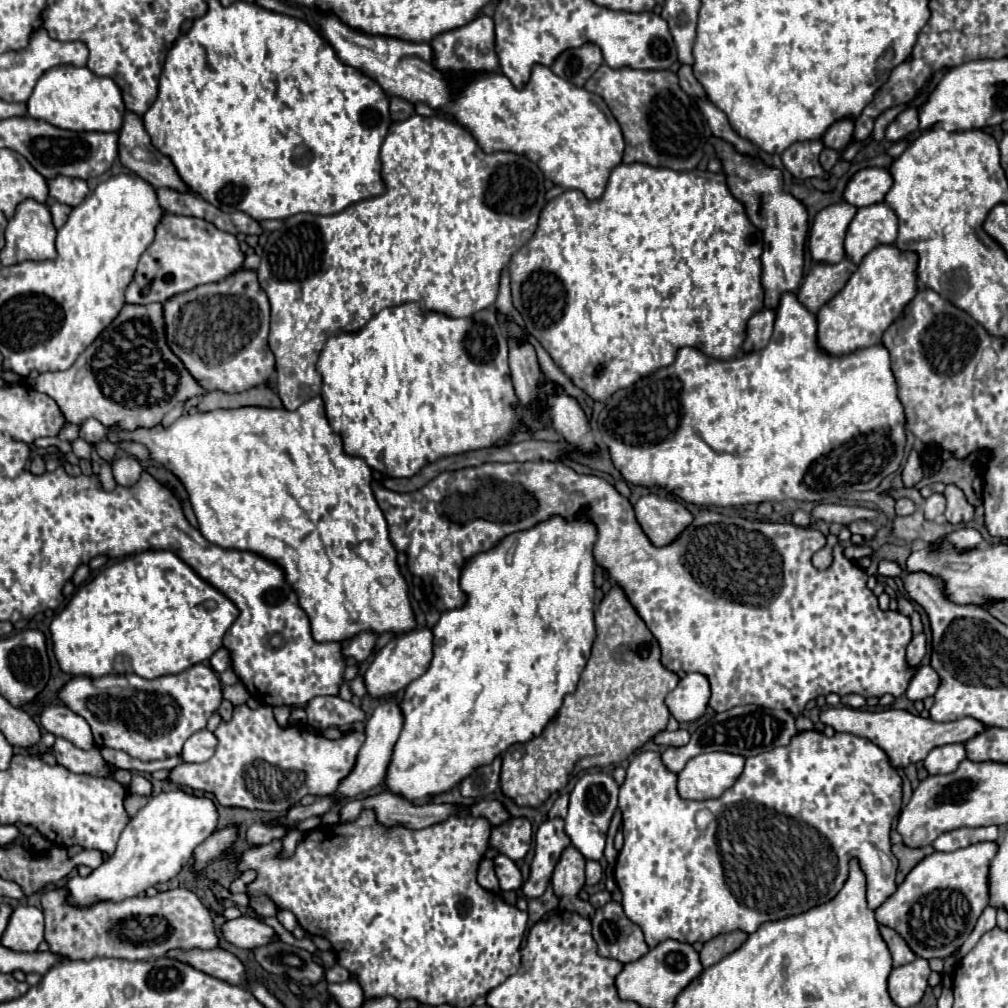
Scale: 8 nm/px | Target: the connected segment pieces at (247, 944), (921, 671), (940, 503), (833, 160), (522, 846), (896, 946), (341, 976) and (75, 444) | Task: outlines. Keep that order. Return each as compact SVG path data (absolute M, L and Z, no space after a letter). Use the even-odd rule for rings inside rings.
M241 916L241 918L225 922L223 936L225 936L225 940L229 940L231 944L235 944L239 948L255 950L259 946L271 944L275 938L275 930L259 920Z
M919 666L913 680L909 682L909 688L907 688L907 698L909 700L923 700L927 696L933 696L935 690L939 686L939 676L937 672L931 668L931 666Z
M933 494L925 500L923 504L923 512L925 512L925 518L927 520L933 520L935 516L943 514L945 512L945 496L943 494Z
M823 148L823 152L821 152L821 166L823 166L825 170L831 170L831 168L837 164L837 160L839 160L839 152L837 152L837 150L827 150L827 148Z
M511 818L499 828L493 828L491 846L511 860L521 860L531 846L531 824L527 818Z
M881 926L879 930L881 930L883 940L885 940L885 944L887 944L889 952L891 952L893 968L905 966L905 964L909 964L909 962L913 962L913 960L917 958L917 956L911 952L911 948L903 942L903 938L901 938L895 930L891 930L891 928L887 928L887 926Z
M335 966L331 970L327 970L327 982L345 982L349 980L349 972L343 966Z
M81 438L72 442L72 451L79 459L88 459L91 461L91 445Z

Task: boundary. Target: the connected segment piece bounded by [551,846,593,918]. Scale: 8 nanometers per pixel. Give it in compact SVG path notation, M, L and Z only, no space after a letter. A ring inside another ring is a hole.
M567 846L553 870L551 884L555 894L561 898L561 908L565 910L577 910L581 916L591 918L593 908L589 902L581 902L577 898L579 890L585 884L585 858L575 846Z

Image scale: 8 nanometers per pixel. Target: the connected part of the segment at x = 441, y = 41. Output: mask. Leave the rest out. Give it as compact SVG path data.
M485 14L477 16L473 22L443 32L431 40L433 52L435 52L435 68L445 72L445 74L457 74L459 70L467 72L493 72L499 68L497 52L495 52L495 30L493 30L493 20Z

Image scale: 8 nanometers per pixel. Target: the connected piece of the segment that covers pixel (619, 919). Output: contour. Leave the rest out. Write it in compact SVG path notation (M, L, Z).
M607 902L605 906L597 908L591 924L599 954L605 958L629 964L649 952L641 928L625 916L621 904L617 902Z

